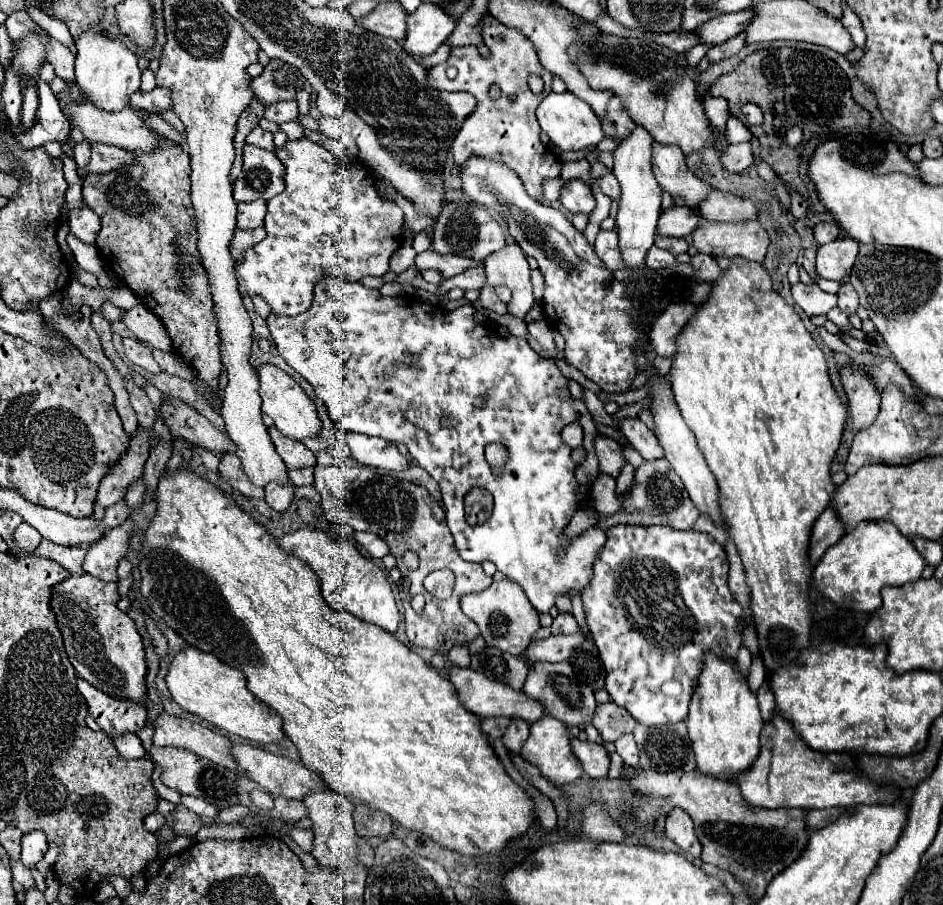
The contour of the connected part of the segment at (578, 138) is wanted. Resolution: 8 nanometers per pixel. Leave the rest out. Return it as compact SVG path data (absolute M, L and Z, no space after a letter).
M551 92L537 108L537 120L541 124L541 130L551 138L551 142L557 146L561 152L577 152L577 150L587 150L595 148L603 140L603 130L601 130L601 120L597 114L591 110L587 102L577 98L571 92L555 94Z

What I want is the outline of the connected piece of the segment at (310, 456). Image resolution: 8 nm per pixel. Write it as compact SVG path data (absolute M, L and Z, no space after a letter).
M275 426L269 428L269 436L271 436L271 440L273 440L275 448L277 448L277 454L283 458L283 462L285 462L285 466L289 470L293 470L293 468L309 468L309 466L317 464L315 454L311 450L307 450L297 440L289 440L287 436L281 436Z

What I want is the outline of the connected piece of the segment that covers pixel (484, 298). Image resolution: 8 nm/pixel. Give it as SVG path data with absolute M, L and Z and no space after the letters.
M483 286L483 288L481 288L479 302L481 302L485 308L495 310L497 314L507 314L507 304L503 304L503 302L497 298L495 290L493 290L493 288L489 288L489 286Z

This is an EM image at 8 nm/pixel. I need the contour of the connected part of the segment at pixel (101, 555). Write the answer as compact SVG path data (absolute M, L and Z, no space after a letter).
M127 520L125 524L121 524L119 528L113 528L109 532L105 532L105 536L101 540L97 540L85 556L83 562L83 570L99 580L105 582L115 582L115 570L119 560L125 556L127 544L129 544L129 532L131 532L133 524Z

